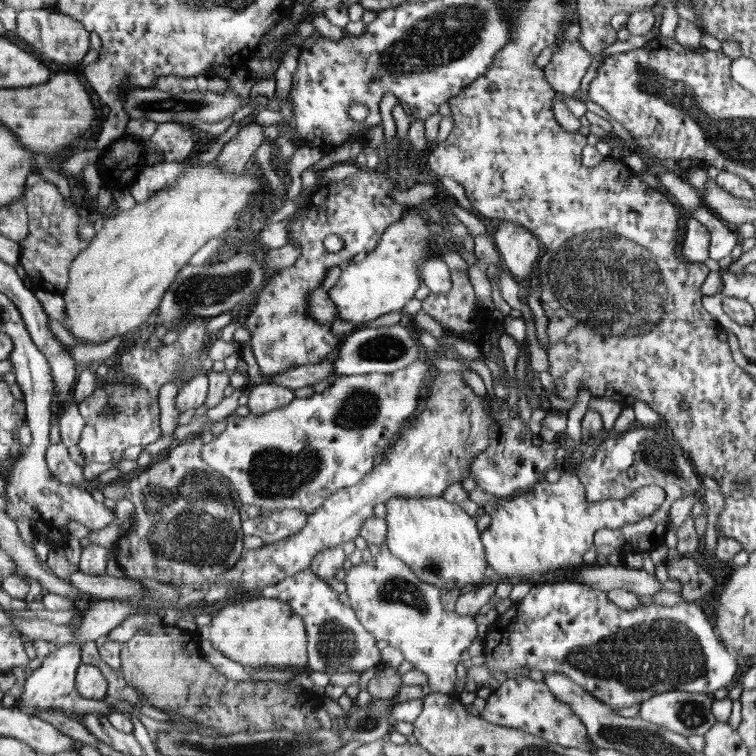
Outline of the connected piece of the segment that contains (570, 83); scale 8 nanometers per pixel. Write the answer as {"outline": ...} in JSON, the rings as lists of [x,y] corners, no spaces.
{"outline":[[[576,20],[566,28],[562,44],[558,44],[549,64],[544,67],[551,87],[568,98],[581,90],[590,63],[594,63],[594,56],[580,44],[581,36],[582,28]]]}

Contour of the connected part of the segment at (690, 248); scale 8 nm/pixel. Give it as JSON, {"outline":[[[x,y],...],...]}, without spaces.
{"outline":[[[686,217],[684,221],[686,231],[682,240],[682,258],[684,261],[703,263],[709,258],[710,239],[709,230],[705,224],[694,218]]]}

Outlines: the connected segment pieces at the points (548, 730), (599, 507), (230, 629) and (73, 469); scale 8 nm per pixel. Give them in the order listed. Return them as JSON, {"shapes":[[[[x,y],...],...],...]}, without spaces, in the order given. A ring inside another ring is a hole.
{"shapes":[[[[526,673],[508,675],[507,680],[495,691],[495,697],[486,699],[485,709],[479,713],[479,716],[492,724],[520,729],[562,747],[590,752],[596,749],[592,747],[592,740],[589,740],[581,718],[572,712],[570,706],[558,700],[549,691],[546,683],[533,681]]],[[[569,471],[562,472],[560,479],[555,483],[550,483],[546,479],[540,480],[529,490],[503,499],[489,508],[492,520],[490,526],[482,532],[482,544],[485,544],[486,547],[486,560],[489,561],[490,569],[494,569],[496,575],[507,577],[531,578],[546,575],[548,571],[568,572],[570,569],[580,568],[584,564],[584,552],[593,548],[596,543],[598,531],[634,524],[634,522],[650,516],[665,498],[666,494],[660,486],[651,485],[634,491],[634,494],[628,495],[625,499],[586,502],[586,486],[582,484],[581,479]]],[[[262,596],[246,599],[239,604],[234,603],[222,608],[212,617],[210,625],[194,628],[202,640],[210,640],[213,647],[220,650],[226,658],[247,669],[278,666],[283,670],[293,668],[306,671],[306,624],[286,601]]],[[[62,441],[58,444],[50,445],[45,454],[46,465],[54,479],[60,483],[77,486],[85,485],[85,479],[82,474],[83,467],[70,459],[69,448]]]]}

